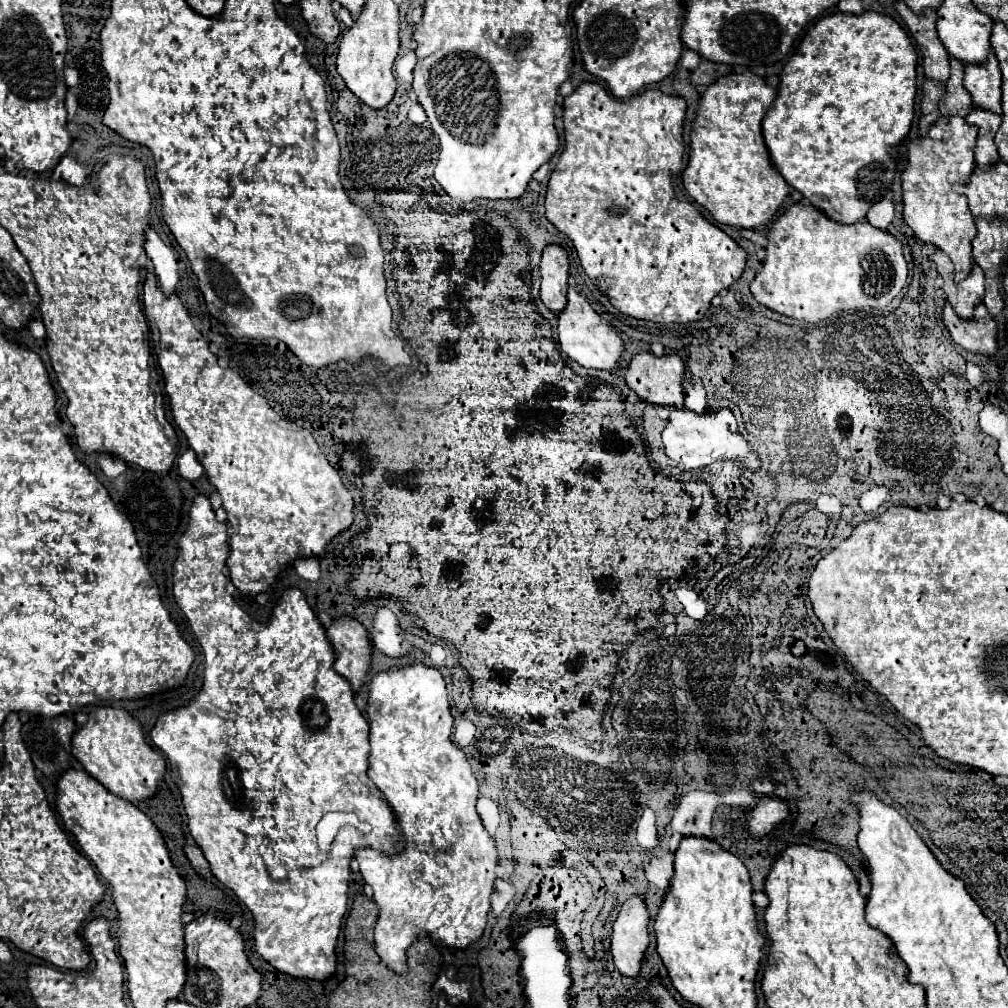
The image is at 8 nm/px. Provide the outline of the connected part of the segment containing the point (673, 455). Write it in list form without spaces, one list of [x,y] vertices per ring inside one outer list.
[[[669,408],[669,412],[671,412],[671,420],[663,430],[663,444],[665,444],[665,454],[679,468],[693,470],[693,468],[705,468],[717,460],[733,460],[741,468],[747,468],[751,472],[761,470],[759,452],[755,452],[753,446],[739,434],[737,420],[731,410],[727,408],[723,408],[721,412],[707,410],[705,416],[699,416],[689,410],[677,410],[677,408]]]

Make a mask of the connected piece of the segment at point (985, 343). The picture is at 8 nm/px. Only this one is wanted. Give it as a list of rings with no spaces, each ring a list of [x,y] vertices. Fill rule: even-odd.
[[[945,304],[943,308],[943,324],[949,330],[955,344],[969,352],[979,354],[995,354],[997,352],[997,328],[987,312],[985,304],[975,306],[975,314],[971,320],[961,320],[951,304]]]

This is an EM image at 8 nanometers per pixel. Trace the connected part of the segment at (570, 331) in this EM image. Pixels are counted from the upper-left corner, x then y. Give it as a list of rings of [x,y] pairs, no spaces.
[[[569,288],[567,298],[569,298],[567,308],[559,314],[557,326],[561,352],[565,352],[571,360],[579,362],[583,368],[597,368],[597,370],[617,368],[617,362],[621,360],[621,354],[625,350],[621,336],[609,324],[601,322],[601,316],[591,308],[591,304],[581,294],[577,294],[577,290]]]

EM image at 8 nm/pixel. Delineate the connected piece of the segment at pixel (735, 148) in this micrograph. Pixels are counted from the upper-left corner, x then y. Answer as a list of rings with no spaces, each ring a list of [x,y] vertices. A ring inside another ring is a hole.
[[[741,72],[741,74],[729,74],[721,76],[711,84],[699,98],[699,108],[695,116],[695,132],[691,132],[691,144],[689,144],[689,166],[681,172],[683,188],[689,192],[689,196],[705,206],[709,214],[719,222],[735,228],[759,228],[773,220],[779,206],[789,194],[787,182],[771,168],[769,152],[763,144],[761,136],[761,120],[769,106],[775,100],[775,88],[767,86],[763,78],[759,78],[753,72]]]

